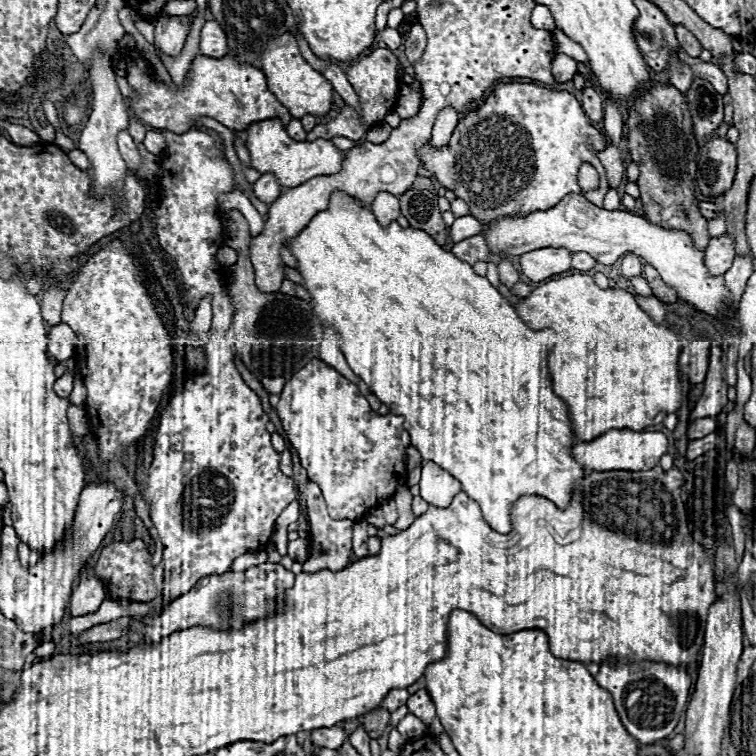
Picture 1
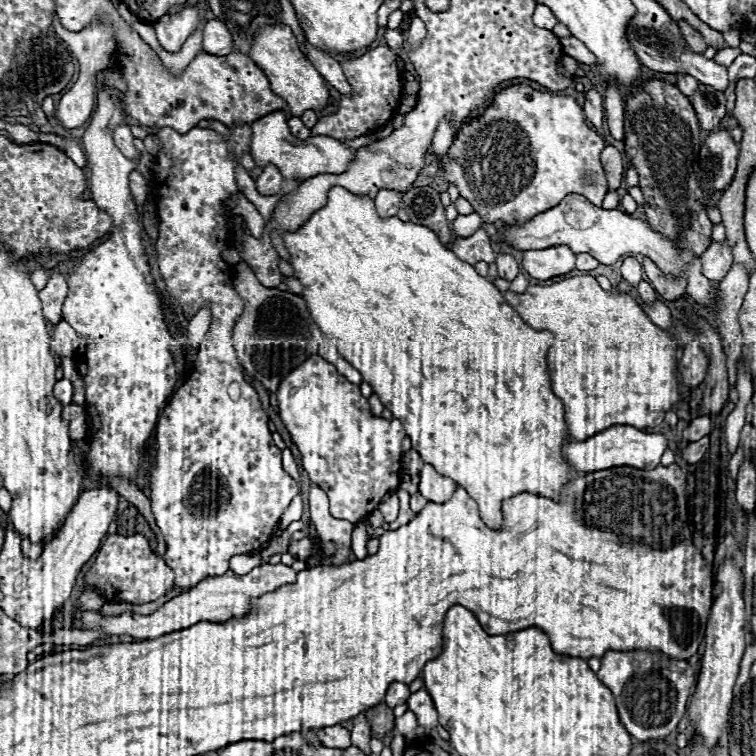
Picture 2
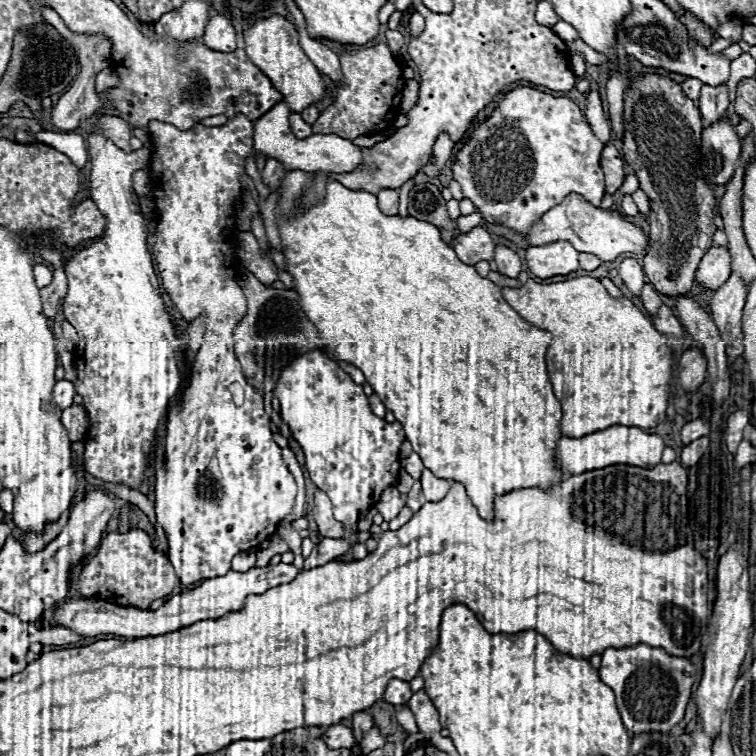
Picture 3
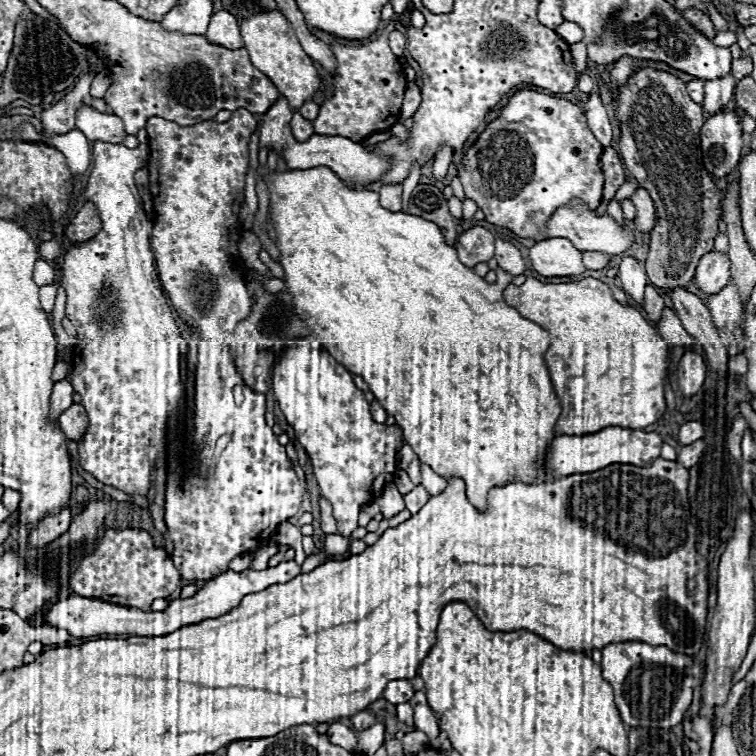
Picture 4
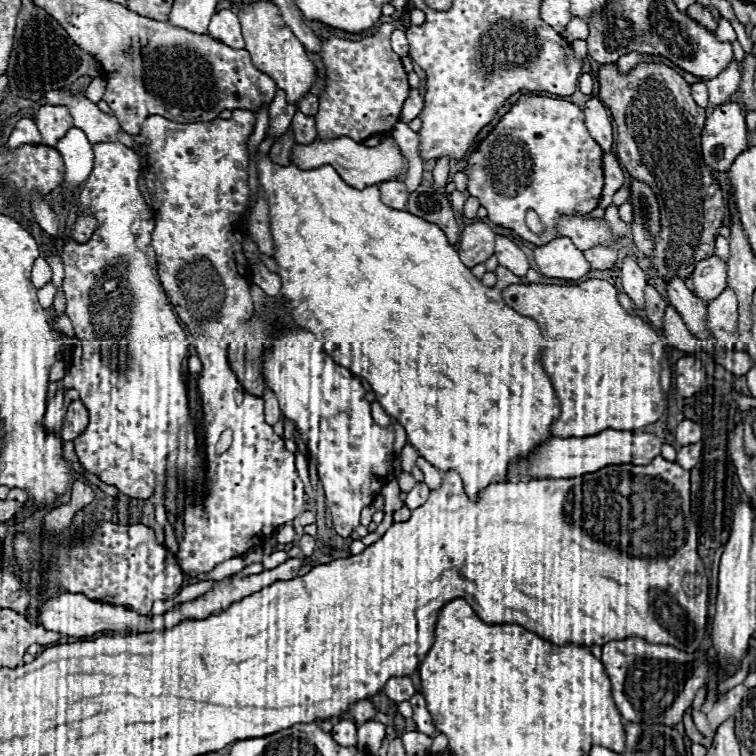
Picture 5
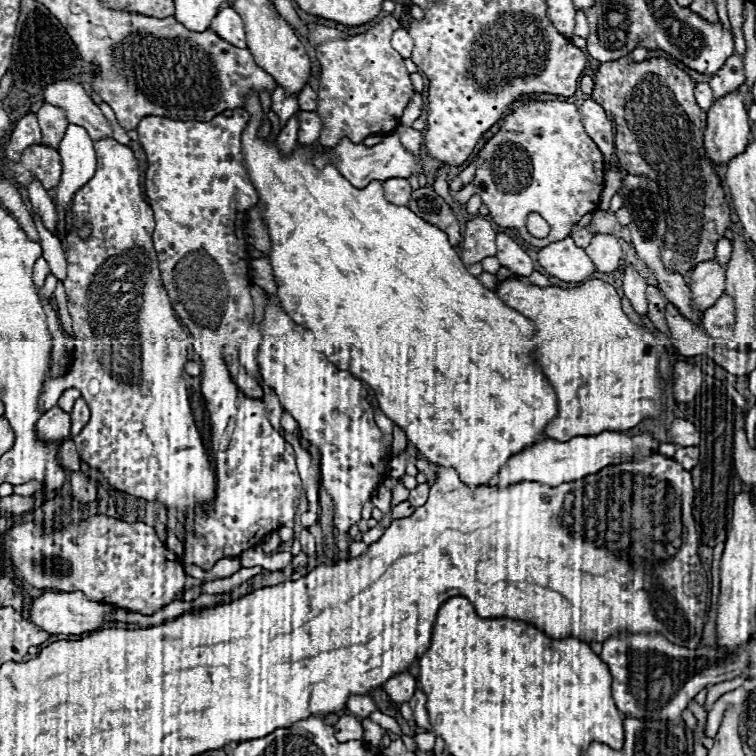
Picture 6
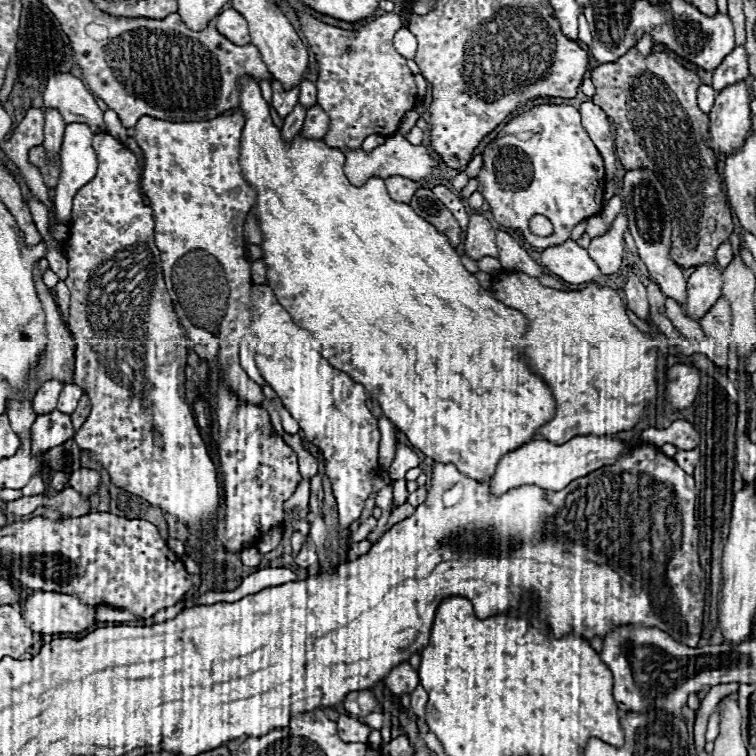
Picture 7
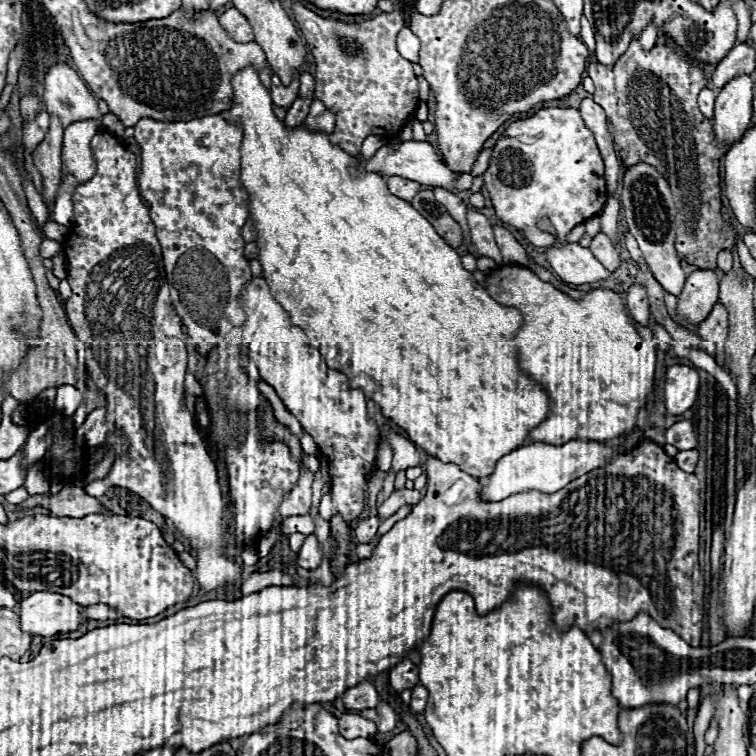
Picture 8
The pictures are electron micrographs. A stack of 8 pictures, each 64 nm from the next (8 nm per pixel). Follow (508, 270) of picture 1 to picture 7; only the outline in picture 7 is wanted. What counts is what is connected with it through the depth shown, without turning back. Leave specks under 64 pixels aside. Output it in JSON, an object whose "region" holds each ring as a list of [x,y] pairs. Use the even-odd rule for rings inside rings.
{"region":[[[496,232],[496,244],[498,244],[498,260],[504,270],[512,272],[524,272],[528,276],[540,276],[542,268],[530,258],[530,254],[506,232]]]}

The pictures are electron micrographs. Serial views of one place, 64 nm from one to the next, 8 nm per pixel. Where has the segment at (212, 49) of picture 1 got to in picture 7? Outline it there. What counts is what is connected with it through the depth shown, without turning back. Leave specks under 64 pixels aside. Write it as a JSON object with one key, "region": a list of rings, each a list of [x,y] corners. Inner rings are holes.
{"region":[[[228,8],[216,16],[216,28],[220,34],[224,34],[234,44],[244,46],[250,42],[248,24],[234,8]]]}

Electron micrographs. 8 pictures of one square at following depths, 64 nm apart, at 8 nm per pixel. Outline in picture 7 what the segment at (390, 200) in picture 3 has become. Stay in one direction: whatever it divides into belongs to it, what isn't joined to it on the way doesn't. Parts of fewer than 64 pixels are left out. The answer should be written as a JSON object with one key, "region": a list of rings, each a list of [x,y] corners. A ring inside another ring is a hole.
{"region":[[[392,176],[392,178],[386,178],[384,182],[386,182],[386,188],[388,188],[390,198],[396,200],[396,202],[404,202],[404,204],[410,202],[412,194],[414,194],[414,192],[418,190],[418,186],[420,186],[420,184],[408,180],[408,178],[402,178],[402,176]]]}

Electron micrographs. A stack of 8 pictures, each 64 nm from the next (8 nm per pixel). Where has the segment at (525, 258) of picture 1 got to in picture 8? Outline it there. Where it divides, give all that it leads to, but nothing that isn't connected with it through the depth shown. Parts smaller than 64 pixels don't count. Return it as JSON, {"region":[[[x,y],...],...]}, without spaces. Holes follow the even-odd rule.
{"region":[[[566,244],[562,248],[548,248],[546,262],[568,284],[590,284],[596,280],[606,280],[610,272],[592,256],[590,248],[580,244]]]}

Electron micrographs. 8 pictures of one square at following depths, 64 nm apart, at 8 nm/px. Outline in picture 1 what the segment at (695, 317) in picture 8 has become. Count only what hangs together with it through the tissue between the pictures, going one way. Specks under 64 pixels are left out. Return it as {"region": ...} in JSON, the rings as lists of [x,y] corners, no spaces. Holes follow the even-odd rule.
{"region":[[[722,234],[720,238],[710,238],[710,244],[706,246],[706,268],[710,274],[718,276],[724,274],[730,266],[732,260],[736,256],[734,252],[734,242],[732,238],[728,238],[728,234]]]}

